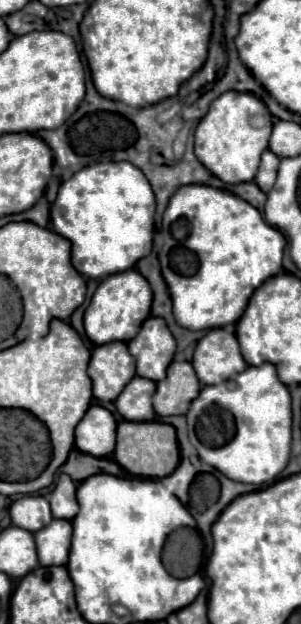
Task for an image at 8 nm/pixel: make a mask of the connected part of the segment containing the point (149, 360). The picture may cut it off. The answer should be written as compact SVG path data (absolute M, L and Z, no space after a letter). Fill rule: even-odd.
M150 317L142 323L138 335L128 343L130 355L136 359L136 373L140 377L162 381L176 351L176 339L170 335L164 319Z

